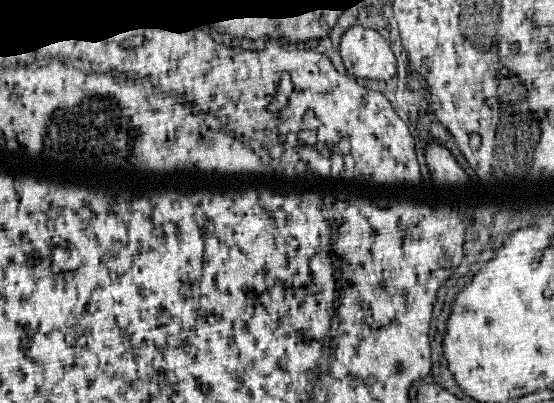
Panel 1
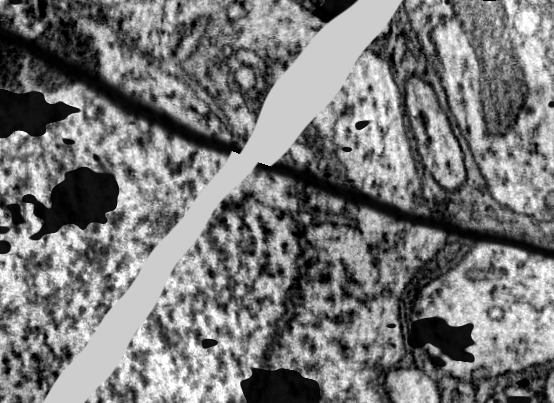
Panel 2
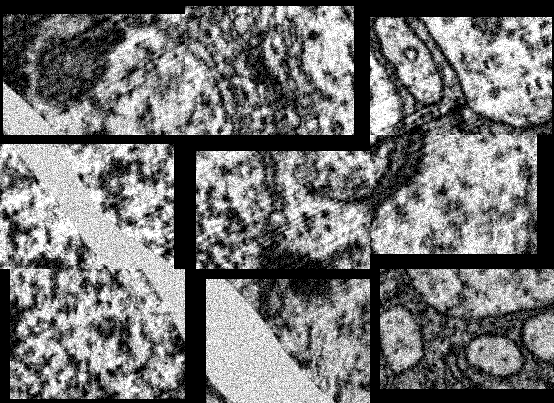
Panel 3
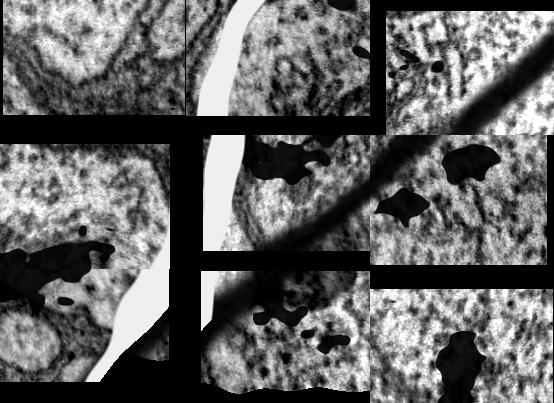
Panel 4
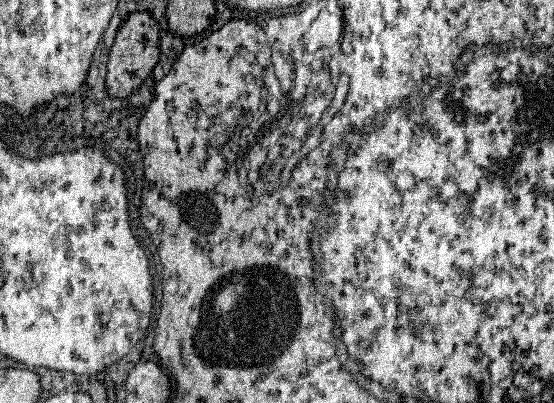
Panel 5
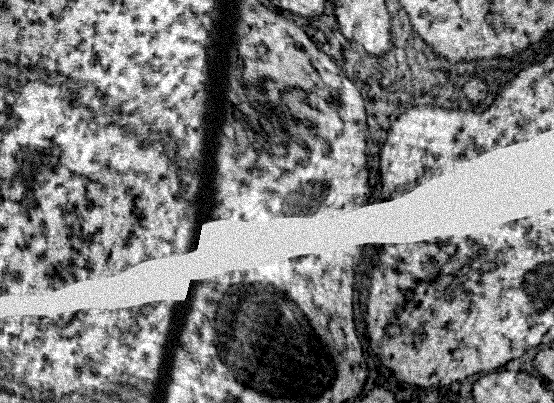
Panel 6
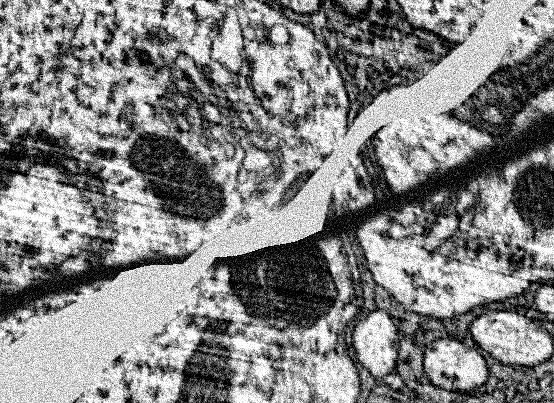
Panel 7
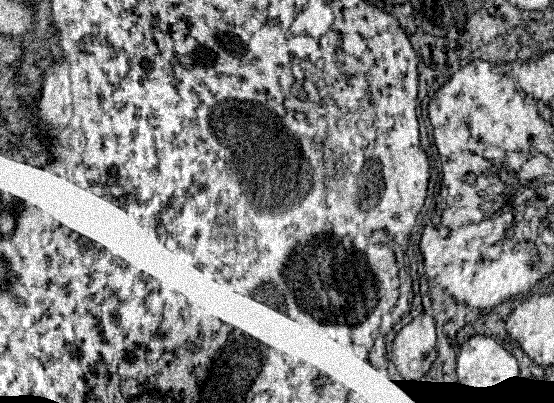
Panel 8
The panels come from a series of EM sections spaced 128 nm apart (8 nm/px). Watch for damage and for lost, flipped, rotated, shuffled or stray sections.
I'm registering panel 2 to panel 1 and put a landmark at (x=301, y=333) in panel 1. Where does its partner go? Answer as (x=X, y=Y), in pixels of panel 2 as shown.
(x=274, y=312)

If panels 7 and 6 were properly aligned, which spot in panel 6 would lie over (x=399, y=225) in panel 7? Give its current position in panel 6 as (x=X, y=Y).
(x=404, y=304)

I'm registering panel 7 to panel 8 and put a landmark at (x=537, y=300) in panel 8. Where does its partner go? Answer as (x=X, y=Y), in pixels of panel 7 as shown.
(x=486, y=309)

